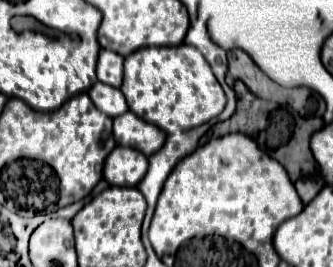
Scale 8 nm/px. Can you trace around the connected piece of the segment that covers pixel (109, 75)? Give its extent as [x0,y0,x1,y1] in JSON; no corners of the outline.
[98,50,124,88]

